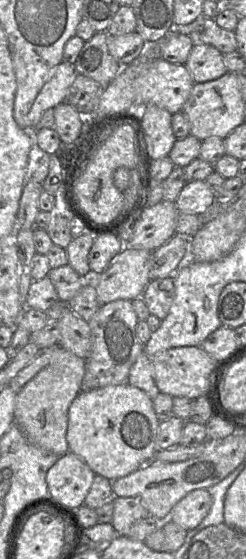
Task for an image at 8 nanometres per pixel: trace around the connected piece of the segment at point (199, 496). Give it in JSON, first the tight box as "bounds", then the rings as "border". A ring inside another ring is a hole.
{"bounds":[168,489,212,531],"border":[[[196,489],[175,504],[168,519],[189,531],[202,522],[211,506],[212,496],[209,490]]]}

